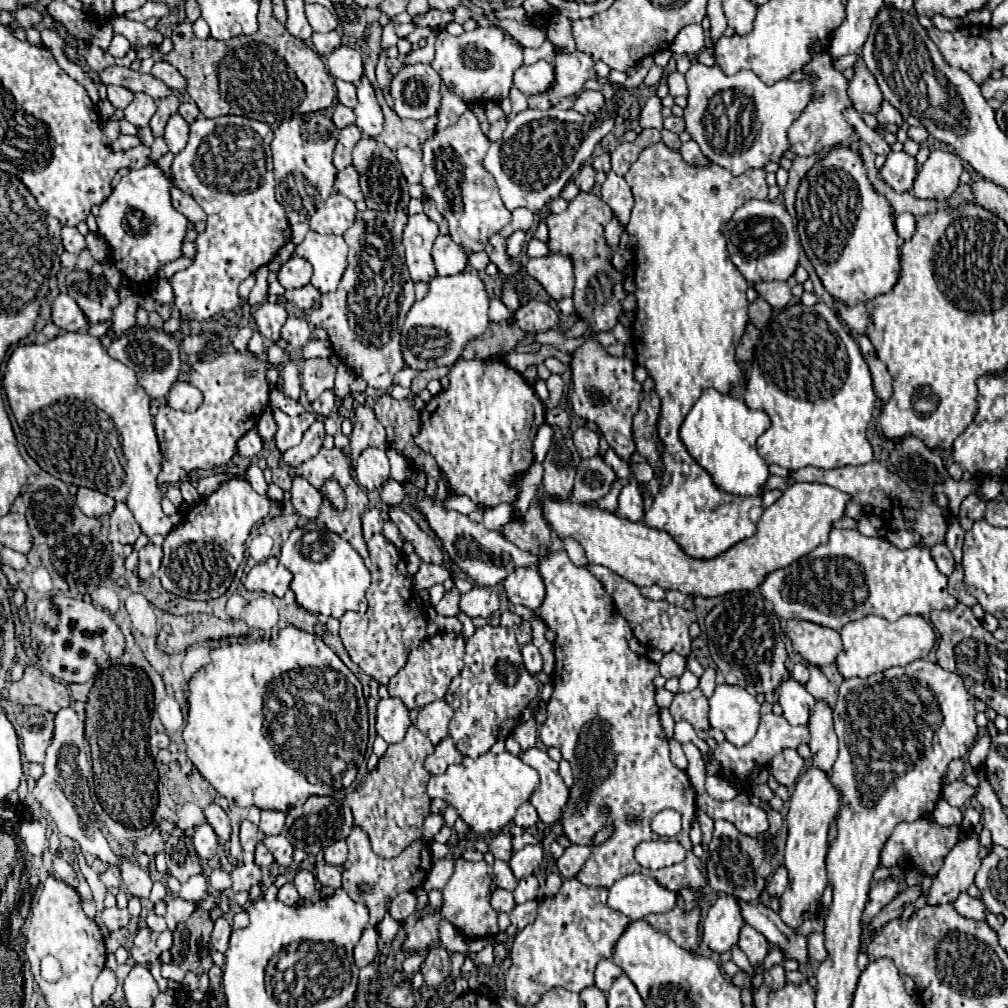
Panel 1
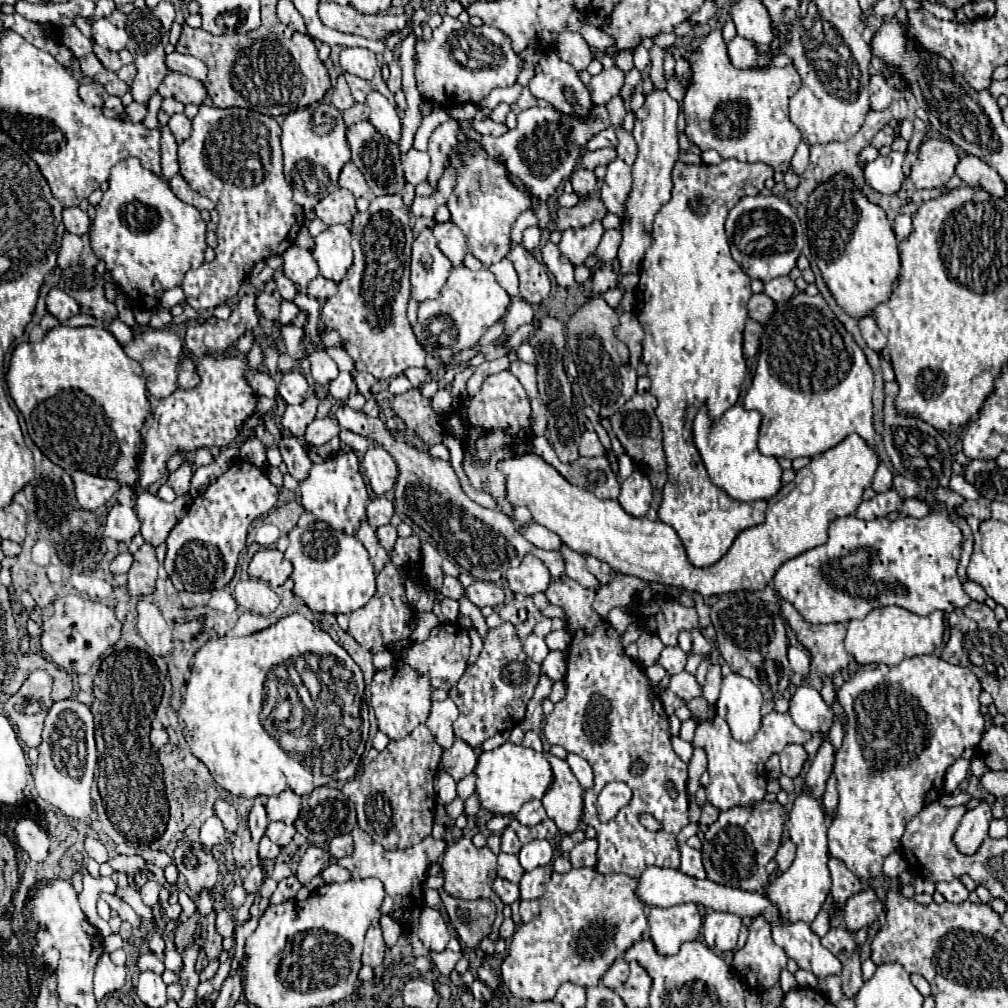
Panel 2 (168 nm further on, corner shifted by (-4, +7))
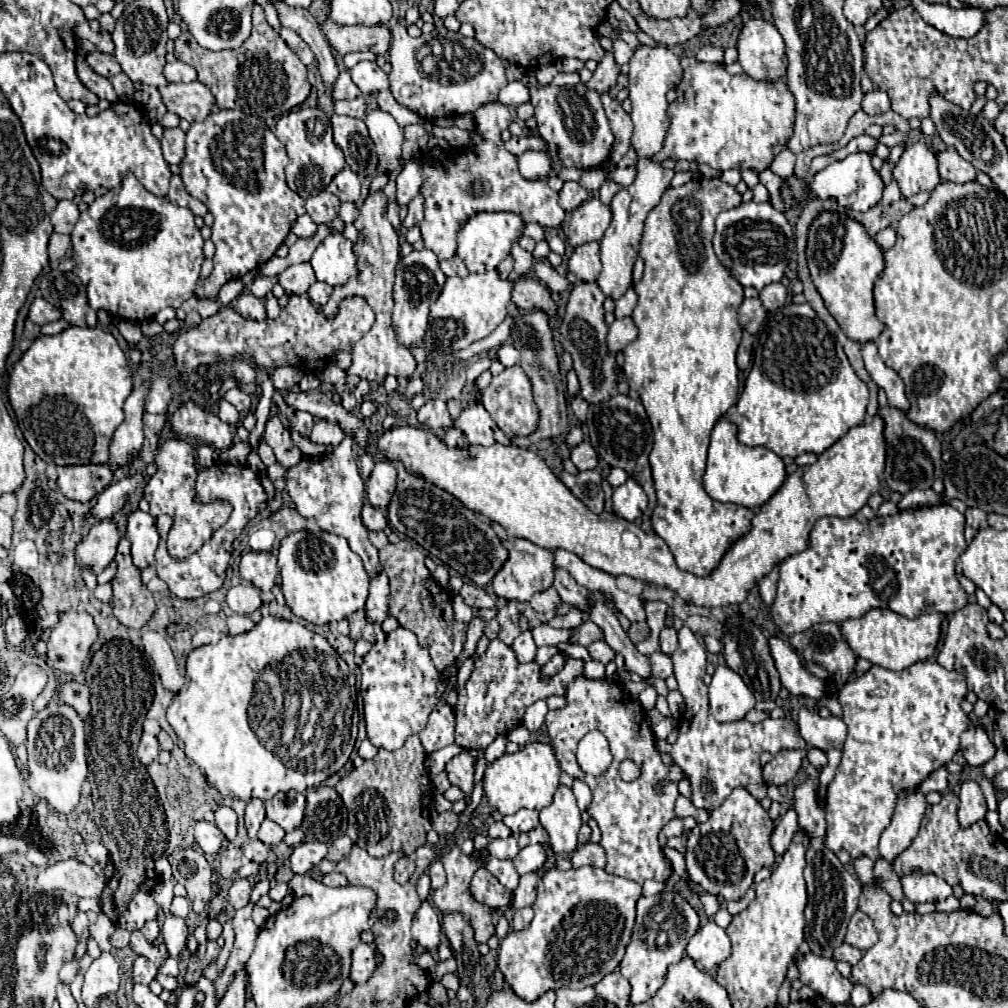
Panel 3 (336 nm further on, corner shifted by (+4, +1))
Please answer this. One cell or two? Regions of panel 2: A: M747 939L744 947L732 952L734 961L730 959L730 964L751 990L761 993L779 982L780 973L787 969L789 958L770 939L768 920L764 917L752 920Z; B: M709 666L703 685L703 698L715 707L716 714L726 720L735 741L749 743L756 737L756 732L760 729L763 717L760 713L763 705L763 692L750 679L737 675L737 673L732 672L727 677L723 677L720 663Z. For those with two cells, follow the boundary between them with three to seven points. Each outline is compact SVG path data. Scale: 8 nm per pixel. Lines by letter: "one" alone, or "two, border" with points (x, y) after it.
A: one
B: two, border (723, 677), (719, 692), (714, 706)

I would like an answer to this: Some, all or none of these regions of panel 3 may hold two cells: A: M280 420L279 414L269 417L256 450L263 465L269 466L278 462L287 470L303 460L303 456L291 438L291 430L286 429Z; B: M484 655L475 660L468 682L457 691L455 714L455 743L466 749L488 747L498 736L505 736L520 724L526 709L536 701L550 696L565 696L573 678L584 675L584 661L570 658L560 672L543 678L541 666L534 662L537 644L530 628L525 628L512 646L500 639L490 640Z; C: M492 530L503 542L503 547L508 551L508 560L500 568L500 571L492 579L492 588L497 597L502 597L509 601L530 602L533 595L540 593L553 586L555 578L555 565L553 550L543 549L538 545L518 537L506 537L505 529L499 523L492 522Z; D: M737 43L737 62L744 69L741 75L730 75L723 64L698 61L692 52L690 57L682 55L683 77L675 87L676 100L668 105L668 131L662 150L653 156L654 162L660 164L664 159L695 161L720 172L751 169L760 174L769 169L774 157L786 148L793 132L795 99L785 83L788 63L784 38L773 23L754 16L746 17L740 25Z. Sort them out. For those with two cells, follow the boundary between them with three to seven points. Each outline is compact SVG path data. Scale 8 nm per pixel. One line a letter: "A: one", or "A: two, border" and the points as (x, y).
A: two, border (263, 438), (272, 449), (277, 461)
B: two, border (511, 646), (513, 653), (520, 662), (533, 661)
C: one
D: two, border (744, 72), (756, 80), (768, 82), (784, 80)

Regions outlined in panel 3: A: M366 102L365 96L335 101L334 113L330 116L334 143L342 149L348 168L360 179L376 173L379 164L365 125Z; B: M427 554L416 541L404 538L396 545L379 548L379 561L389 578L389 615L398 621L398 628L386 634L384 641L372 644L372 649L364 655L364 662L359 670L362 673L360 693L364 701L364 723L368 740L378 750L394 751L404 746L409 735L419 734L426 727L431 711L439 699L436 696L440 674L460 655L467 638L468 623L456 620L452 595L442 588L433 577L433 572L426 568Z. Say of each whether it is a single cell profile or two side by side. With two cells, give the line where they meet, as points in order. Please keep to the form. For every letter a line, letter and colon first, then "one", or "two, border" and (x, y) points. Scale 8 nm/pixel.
A: two, border (334, 113), (354, 116), (364, 120)
B: two, border (399, 626), (409, 629), (427, 649), (432, 663), (439, 674)

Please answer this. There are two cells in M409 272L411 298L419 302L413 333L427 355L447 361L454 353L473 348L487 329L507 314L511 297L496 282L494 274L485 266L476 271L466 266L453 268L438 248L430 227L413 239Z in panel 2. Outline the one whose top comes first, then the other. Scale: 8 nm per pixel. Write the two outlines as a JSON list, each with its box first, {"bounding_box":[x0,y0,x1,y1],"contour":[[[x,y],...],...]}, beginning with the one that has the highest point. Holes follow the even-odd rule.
[{"bounding_box":[411,229,452,302],"contour":[[[422,229],[411,247],[411,298],[423,302],[438,297],[452,269],[452,263],[438,248],[433,229]]]},{"bounding_box":[413,266,510,361],"contour":[[[466,266],[455,267],[438,297],[419,302],[413,333],[427,355],[447,361],[454,353],[473,348],[489,327],[505,317],[510,303],[508,292],[500,287],[487,267],[476,271]]]}]

